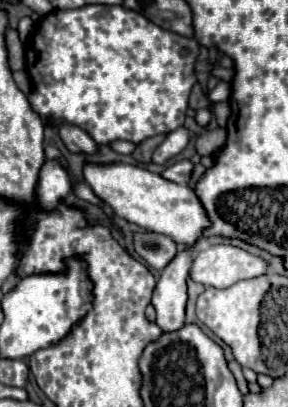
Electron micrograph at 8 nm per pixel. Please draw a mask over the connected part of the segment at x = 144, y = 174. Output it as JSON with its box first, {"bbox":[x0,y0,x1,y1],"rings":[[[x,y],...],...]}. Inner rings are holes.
{"bbox":[83,163,209,245],"rings":[[[85,163],[83,177],[85,177],[85,183],[93,189],[93,193],[103,203],[107,203],[117,217],[121,217],[129,223],[135,223],[143,229],[171,235],[171,239],[175,243],[193,245],[201,237],[201,231],[205,227],[209,227],[209,219],[203,211],[203,205],[199,203],[199,199],[191,187],[171,183],[171,181],[163,179],[161,175],[141,169],[137,165]]]}

